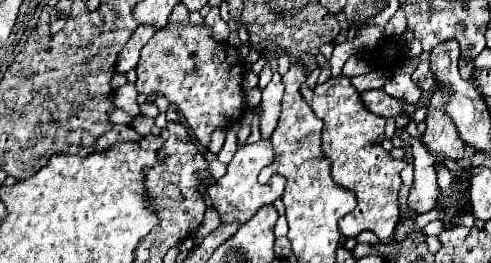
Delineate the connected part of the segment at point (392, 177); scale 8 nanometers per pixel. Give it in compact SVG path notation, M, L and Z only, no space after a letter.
M335 77L319 83L313 91L311 107L317 117L323 119L323 151L331 159L333 181L345 189L355 191L359 203L355 211L339 221L339 229L345 237L357 237L361 231L373 231L379 239L387 239L399 221L397 193L401 187L401 169L407 165L401 159L393 159L383 149L385 119L365 109L359 91L347 77Z

